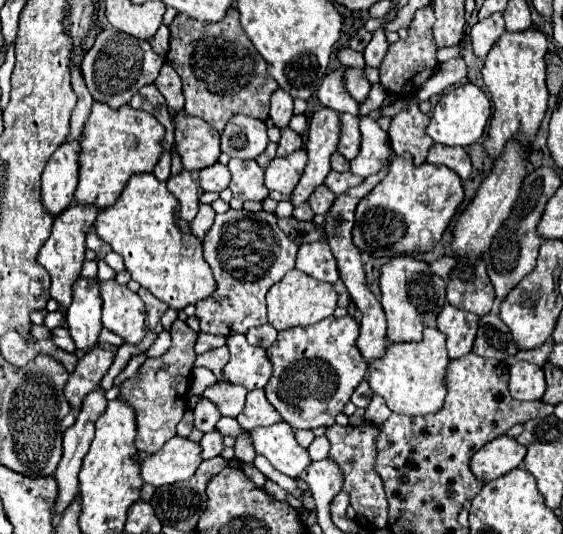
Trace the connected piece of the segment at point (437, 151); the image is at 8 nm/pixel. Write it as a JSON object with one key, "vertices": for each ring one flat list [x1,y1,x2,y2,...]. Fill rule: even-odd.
{"vertices":[[434,144,428,160,430,164,444,164,448,168,452,168,462,180,466,180,472,172,472,162,468,152,462,146,442,146,442,144]]}

